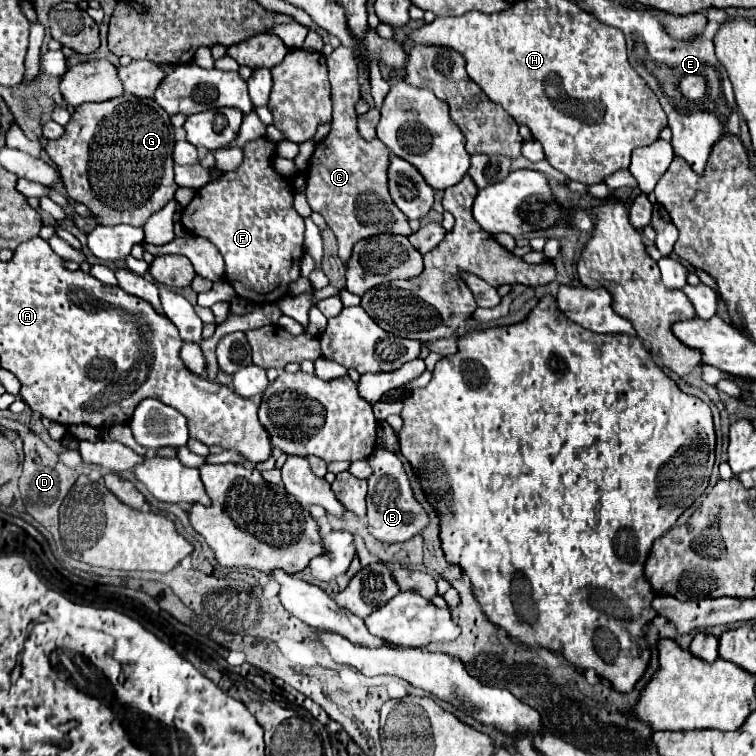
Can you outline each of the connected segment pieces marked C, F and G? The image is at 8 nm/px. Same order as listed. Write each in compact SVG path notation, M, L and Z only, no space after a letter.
M339 46L327 58L331 96L333 96L333 122L329 136L317 144L309 168L307 168L307 202L313 212L319 212L327 226L337 236L339 258L349 260L353 244L365 236L373 234L413 234L409 220L393 204L387 190L387 168L391 152L381 144L381 140L361 140L357 132L357 112L355 104L361 100L357 84L357 64L353 60L353 50Z
M269 136L247 142L243 148L243 164L233 172L223 172L215 182L211 180L197 190L193 202L183 208L181 224L193 236L207 238L213 242L221 256L225 258L225 280L233 286L235 294L251 304L271 304L281 300L289 284L301 276L299 264L303 256L303 218L293 208L293 188L291 182L279 176L273 168L273 158L277 154L277 144Z
M123 94L107 102L77 106L71 114L71 120L65 124L63 136L57 140L49 140L45 152L59 168L69 198L73 198L75 202L83 202L95 216L95 220L83 218L79 214L73 216L75 226L81 232L89 234L95 226L143 226L151 214L159 212L167 202L173 200L177 190L177 184L173 180L173 144L175 130L171 126L169 114L157 102L137 98L133 94Z

